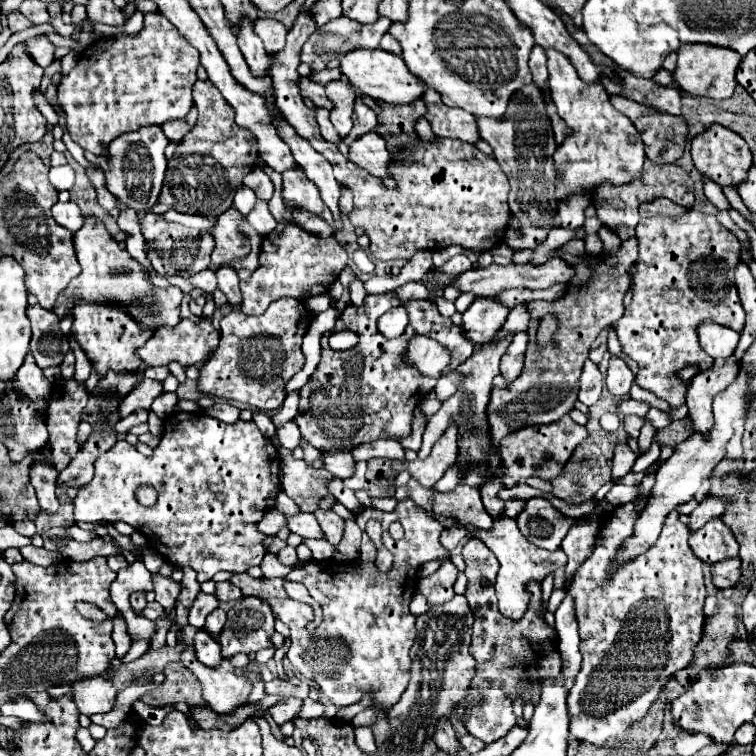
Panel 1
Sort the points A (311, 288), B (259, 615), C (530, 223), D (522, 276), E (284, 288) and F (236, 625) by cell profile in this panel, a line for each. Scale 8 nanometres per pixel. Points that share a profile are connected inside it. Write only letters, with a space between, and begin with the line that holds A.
A E
B F
C
D

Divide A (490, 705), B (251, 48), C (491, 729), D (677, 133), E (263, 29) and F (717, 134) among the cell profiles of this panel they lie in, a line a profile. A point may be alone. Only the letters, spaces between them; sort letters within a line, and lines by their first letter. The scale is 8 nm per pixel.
A C
B
D
E
F

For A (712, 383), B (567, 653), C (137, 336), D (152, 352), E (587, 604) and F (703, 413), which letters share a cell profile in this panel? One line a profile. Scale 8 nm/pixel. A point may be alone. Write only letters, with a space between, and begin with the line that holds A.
A F
B
C
D
E

